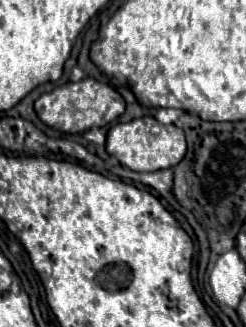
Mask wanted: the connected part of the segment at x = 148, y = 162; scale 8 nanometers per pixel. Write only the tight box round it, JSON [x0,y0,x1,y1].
[106,116,186,172]

